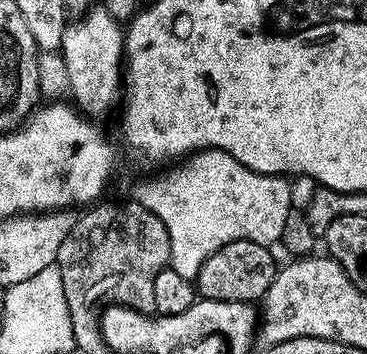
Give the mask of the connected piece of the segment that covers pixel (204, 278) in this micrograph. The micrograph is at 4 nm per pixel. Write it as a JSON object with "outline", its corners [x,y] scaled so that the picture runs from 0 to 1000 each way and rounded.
{"outline":[[[638,681],[583,709],[550,743],[529,788],[534,822],[553,845],[594,853],[689,853],[717,850],[725,819],[736,819],[736,797],[747,797],[757,766],[757,743],[741,726],[744,703],[725,692],[703,692],[687,681]]]}

